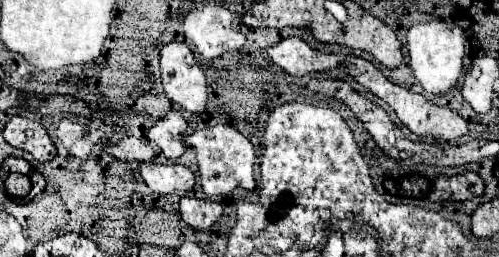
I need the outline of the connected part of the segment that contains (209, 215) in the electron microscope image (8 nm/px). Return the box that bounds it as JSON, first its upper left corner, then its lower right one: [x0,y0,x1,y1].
[179,197,223,229]

